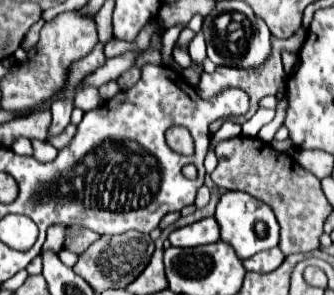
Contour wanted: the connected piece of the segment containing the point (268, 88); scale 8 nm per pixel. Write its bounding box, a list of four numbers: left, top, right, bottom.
[197,29,305,133]

